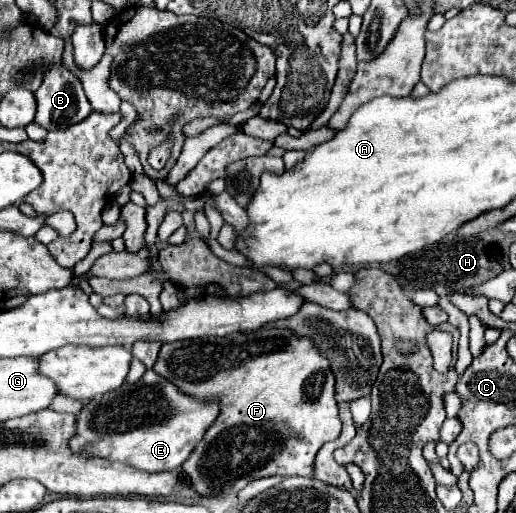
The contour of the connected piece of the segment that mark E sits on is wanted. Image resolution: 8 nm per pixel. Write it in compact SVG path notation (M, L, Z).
M146 370L136 384L124 384L84 404L76 418L76 432L70 438L70 448L82 456L122 462L150 474L174 472L182 466L186 456L190 456L194 444L202 440L214 416L218 416L214 404L190 400L190 396L178 392L166 378L158 376L154 370Z

